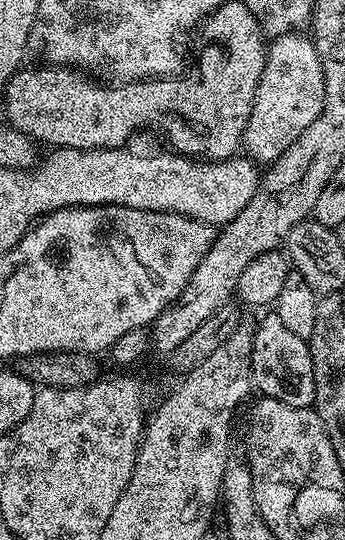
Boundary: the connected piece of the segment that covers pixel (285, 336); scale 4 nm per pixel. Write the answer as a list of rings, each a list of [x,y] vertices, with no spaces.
[[[275,311],[269,313],[261,322],[256,322],[253,331],[253,350],[251,351],[252,384],[261,397],[279,399],[291,407],[312,406],[315,399],[315,371],[311,371],[311,351],[306,338],[294,335],[283,324],[283,319]]]

